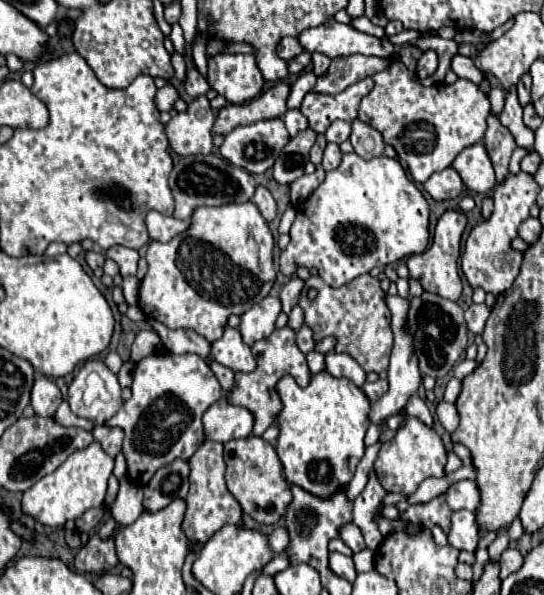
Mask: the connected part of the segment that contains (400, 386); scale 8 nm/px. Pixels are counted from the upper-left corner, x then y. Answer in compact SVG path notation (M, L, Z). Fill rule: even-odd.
M386 294L386 306L392 312L392 332L394 332L394 348L392 348L392 356L390 356L390 368L388 368L388 392L376 400L368 412L370 422L374 424L386 424L386 420L396 414L398 410L402 410L408 402L410 396L416 394L418 386L420 386L420 370L418 370L418 360L414 360L414 350L410 348L410 336L406 332L406 298L400 296L390 296Z

